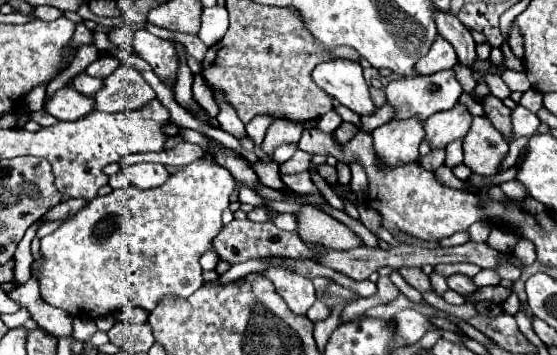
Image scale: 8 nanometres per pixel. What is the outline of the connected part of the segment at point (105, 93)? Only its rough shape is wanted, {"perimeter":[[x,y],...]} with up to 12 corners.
{"perimeter":[[131,63],[103,79],[97,111],[145,107],[155,91]]}

